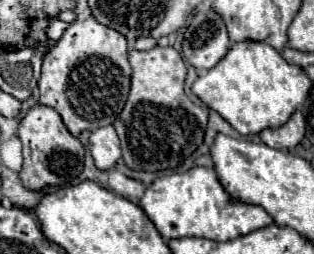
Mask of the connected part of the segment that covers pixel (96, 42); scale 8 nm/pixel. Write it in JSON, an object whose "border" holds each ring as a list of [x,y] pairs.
{"border":[[[95,17],[75,19],[63,37],[45,53],[39,77],[39,103],[53,107],[69,133],[79,137],[81,131],[111,125],[121,113],[129,95],[131,67],[127,61],[127,39],[101,25]]]}

